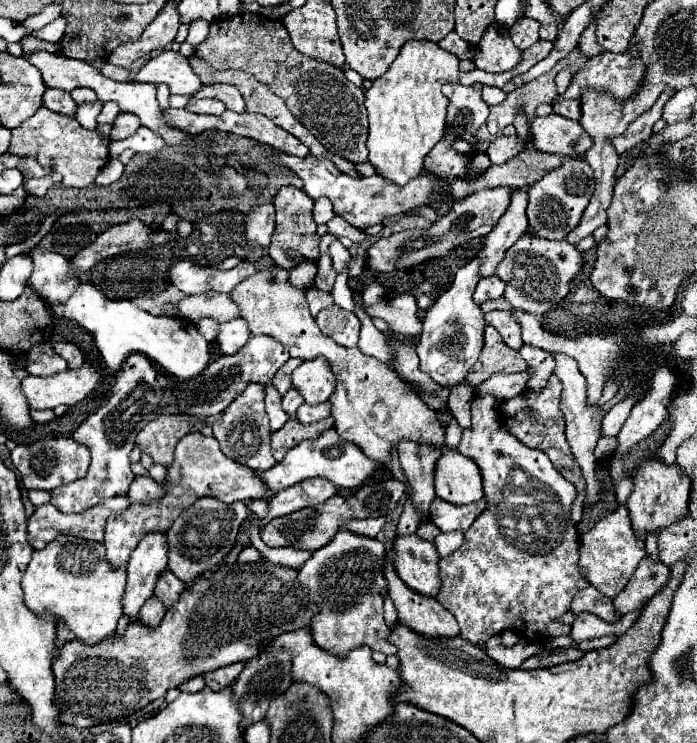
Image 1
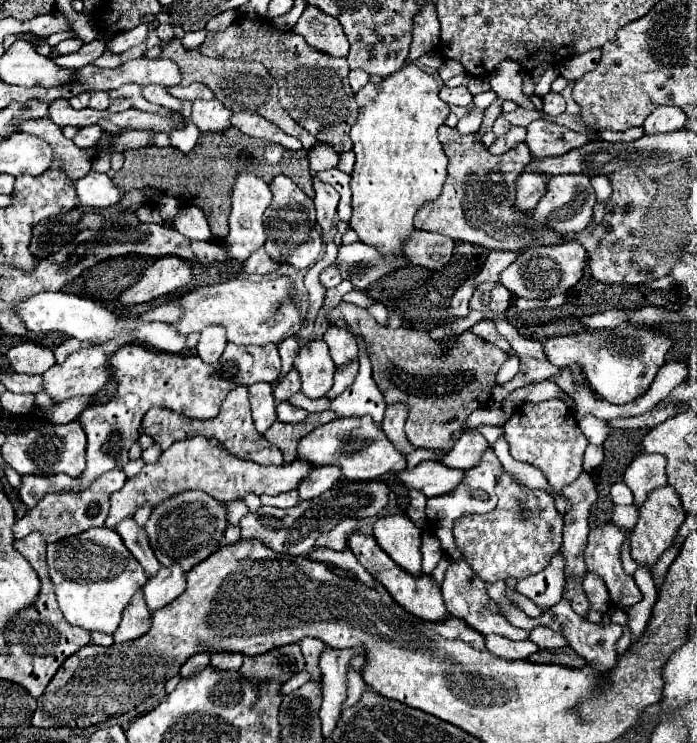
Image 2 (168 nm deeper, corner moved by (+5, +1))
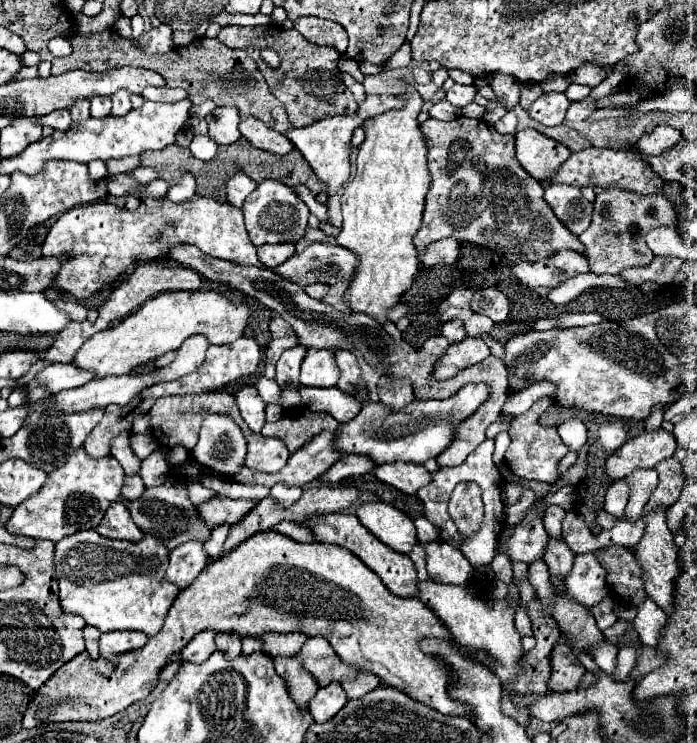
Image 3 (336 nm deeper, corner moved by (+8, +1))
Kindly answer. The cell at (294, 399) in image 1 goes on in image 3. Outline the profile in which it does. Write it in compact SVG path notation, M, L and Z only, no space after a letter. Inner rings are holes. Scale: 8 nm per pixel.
M299 344L295 348L289 348L283 352L283 356L277 362L277 384L283 390L297 390L299 388L299 366L305 356L305 346Z

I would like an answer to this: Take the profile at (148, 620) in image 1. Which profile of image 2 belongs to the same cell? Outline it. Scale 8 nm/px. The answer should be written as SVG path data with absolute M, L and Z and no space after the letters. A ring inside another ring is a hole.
M162 566L156 576L152 576L144 586L144 600L154 612L170 602L174 602L186 590L186 572L178 566Z

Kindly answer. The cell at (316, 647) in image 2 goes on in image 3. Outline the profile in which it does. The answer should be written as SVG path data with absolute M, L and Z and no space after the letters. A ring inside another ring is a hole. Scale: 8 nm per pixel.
M265 634L263 638L263 652L272 657L291 656L300 650L307 640L307 636L295 634Z

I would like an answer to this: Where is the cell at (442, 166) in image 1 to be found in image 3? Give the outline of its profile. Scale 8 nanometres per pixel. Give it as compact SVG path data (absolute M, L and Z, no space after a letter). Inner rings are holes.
M459 116L455 120L443 122L429 118L423 122L423 134L429 142L429 168L433 176L431 190L427 194L427 204L423 212L423 222L413 242L421 250L427 244L443 238L457 238L465 242L475 242L497 254L505 256L509 262L515 260L541 260L553 256L559 250L575 250L583 254L583 244L579 238L567 232L567 228L557 220L551 206L543 200L543 184L535 180L515 156L515 136L501 136L493 126L487 126L483 120Z

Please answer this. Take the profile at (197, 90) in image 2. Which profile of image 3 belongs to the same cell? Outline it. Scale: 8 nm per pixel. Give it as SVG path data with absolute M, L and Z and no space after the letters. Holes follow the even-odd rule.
M145 88L143 92L145 100L155 100L155 102L177 102L177 100L189 100L189 92L183 92L181 88Z

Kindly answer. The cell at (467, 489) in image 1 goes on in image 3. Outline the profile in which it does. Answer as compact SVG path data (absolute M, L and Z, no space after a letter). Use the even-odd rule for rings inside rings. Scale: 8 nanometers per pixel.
M393 462L393 464L383 464L375 468L375 476L381 482L391 484L393 488L405 492L405 494L417 494L419 488L425 488L431 484L431 472L421 464L403 464L403 462Z

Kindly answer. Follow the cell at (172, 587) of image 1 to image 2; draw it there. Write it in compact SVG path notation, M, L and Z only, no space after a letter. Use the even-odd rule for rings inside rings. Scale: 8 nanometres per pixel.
M128 518L128 520L122 520L120 524L116 524L114 530L120 534L120 538L128 546L128 550L138 558L142 568L148 570L148 576L154 576L154 572L160 568L160 564L158 564L156 556L152 554L144 528L140 528L132 518Z

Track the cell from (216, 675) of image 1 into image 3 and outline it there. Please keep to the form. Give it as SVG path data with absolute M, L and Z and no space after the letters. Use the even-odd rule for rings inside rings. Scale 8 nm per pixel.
M217 634L215 644L217 650L221 650L227 656L227 660L233 660L241 654L241 640L235 634Z

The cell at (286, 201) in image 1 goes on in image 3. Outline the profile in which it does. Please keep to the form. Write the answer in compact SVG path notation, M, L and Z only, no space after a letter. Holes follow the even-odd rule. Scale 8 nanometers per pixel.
M263 180L243 204L243 216L249 238L255 246L283 244L283 242L299 244L305 238L309 208L287 184L279 184L279 180Z

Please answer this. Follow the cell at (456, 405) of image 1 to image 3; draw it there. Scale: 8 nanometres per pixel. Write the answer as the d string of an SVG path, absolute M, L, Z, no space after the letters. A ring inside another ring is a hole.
M499 432L495 436L495 452L493 452L493 460L497 466L503 464L503 456L505 456L505 450L509 446L509 434L507 432Z

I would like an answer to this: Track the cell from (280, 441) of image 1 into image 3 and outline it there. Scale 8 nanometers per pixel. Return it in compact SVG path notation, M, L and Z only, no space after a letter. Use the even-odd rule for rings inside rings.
M297 406L285 410L283 418L265 424L261 434L279 438L287 444L289 452L297 452L303 444L307 444L313 436L317 436L323 430L339 428L339 422L327 414L327 412L311 412L307 406Z

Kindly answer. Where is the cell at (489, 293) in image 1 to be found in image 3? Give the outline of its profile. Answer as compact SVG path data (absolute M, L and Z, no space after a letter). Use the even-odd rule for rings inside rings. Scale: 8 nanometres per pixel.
M481 288L473 294L471 308L477 314L489 316L493 322L503 322L509 316L509 300L497 288Z

